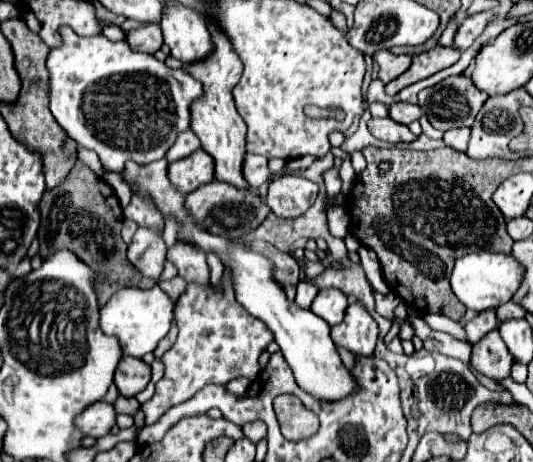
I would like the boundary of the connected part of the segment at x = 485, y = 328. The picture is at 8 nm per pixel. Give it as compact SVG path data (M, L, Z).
M489 308L489 310L483 310L481 314L477 314L473 320L469 320L465 324L465 330L467 330L467 342L469 344L475 344L479 342L487 332L495 330L497 328L497 308Z

